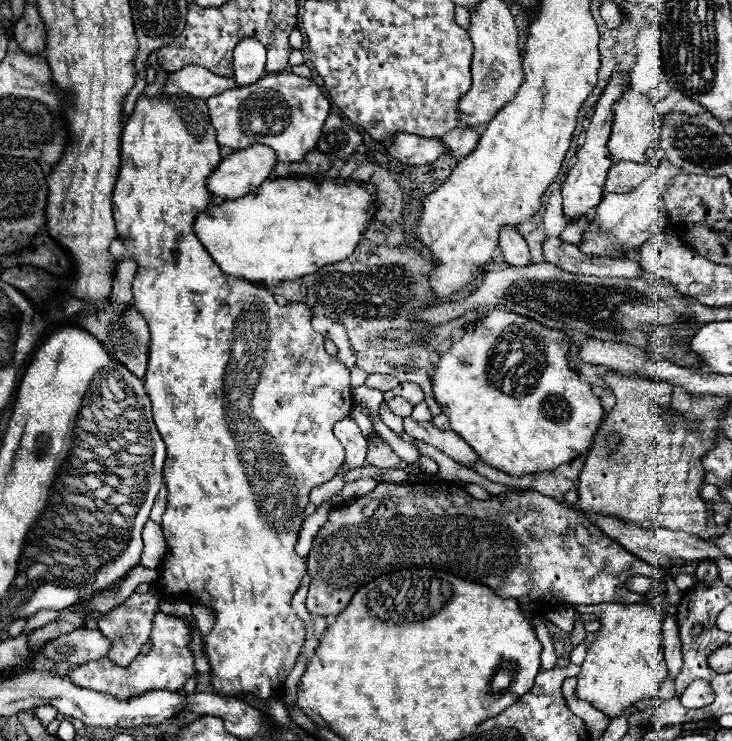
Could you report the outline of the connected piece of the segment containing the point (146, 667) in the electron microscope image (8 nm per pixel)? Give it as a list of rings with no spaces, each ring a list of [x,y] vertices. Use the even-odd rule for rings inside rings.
[[[156,613],[154,625],[152,625],[152,635],[150,635],[154,647],[148,655],[136,657],[128,667],[118,667],[112,663],[108,657],[102,657],[98,661],[90,661],[86,665],[80,665],[68,673],[68,677],[86,689],[94,689],[100,693],[108,693],[120,699],[136,697],[146,691],[154,689],[170,689],[170,691],[180,691],[184,683],[196,675],[194,669],[194,657],[188,649],[190,643],[190,625],[188,621],[164,613]]]

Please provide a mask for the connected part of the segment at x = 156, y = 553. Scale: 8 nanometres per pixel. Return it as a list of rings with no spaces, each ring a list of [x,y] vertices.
[[[148,521],[142,537],[144,537],[144,553],[140,563],[148,569],[158,569],[160,561],[166,555],[166,541],[164,541],[160,525],[156,525],[154,521]]]

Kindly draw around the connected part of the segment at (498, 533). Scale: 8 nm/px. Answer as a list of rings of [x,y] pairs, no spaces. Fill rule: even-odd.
[[[424,481],[424,483],[378,483],[376,489],[372,493],[368,493],[366,497],[360,497],[356,501],[352,501],[350,505],[342,505],[342,507],[334,507],[328,515],[328,521],[324,527],[320,527],[318,535],[314,537],[314,545],[312,545],[312,551],[308,555],[308,565],[310,565],[310,575],[312,575],[312,581],[310,581],[310,589],[308,589],[308,601],[306,601],[306,607],[310,613],[314,615],[338,615],[340,611],[346,609],[348,601],[352,599],[352,595],[366,583],[370,583],[372,579],[384,575],[384,573],[390,573],[394,569],[408,569],[408,567],[430,567],[430,569],[438,569],[438,571],[448,571],[460,579],[468,579],[468,581],[476,581],[476,583],[482,583],[490,589],[494,589],[500,597],[514,597],[514,599],[522,599],[522,597],[528,597],[532,595],[534,601],[542,599],[548,595],[548,603],[564,603],[564,605],[590,605],[590,603],[642,603],[644,595],[640,593],[634,593],[630,589],[626,589],[626,581],[628,577],[634,577],[634,575],[646,575],[646,577],[652,577],[652,579],[662,579],[662,571],[656,571],[654,565],[648,565],[646,561],[634,557],[632,553],[628,553],[622,545],[618,545],[616,541],[608,539],[606,535],[602,535],[602,529],[596,527],[588,517],[584,517],[582,513],[578,515],[578,511],[566,503],[560,503],[556,501],[554,497],[546,497],[534,489],[526,489],[526,491],[508,491],[500,497],[494,497],[494,499],[488,499],[488,501],[478,501],[474,499],[464,487],[460,487],[458,483],[450,483],[450,481]],[[376,497],[384,497],[384,501],[380,503],[380,507],[376,509],[376,513],[372,517],[362,517],[362,507],[366,505],[366,499],[376,499]]]

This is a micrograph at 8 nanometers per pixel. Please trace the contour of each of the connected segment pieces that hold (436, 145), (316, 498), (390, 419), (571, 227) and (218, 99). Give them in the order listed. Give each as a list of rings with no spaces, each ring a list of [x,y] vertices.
[[[398,133],[392,137],[392,143],[386,151],[406,165],[426,165],[438,159],[438,155],[444,151],[444,145],[440,139]]]
[[[336,475],[332,481],[328,481],[328,483],[324,483],[324,485],[320,485],[320,487],[316,487],[316,489],[312,489],[312,493],[310,493],[310,503],[314,503],[316,507],[320,505],[320,503],[324,503],[324,501],[328,501],[334,493],[338,493],[342,487],[344,487],[344,475]]]
[[[382,403],[380,406],[380,417],[383,423],[385,423],[392,431],[398,436],[404,431],[403,418],[392,413],[386,403]]]
[[[584,217],[584,219],[578,219],[578,221],[570,221],[568,225],[566,225],[566,229],[562,231],[562,239],[566,241],[566,243],[572,243],[572,245],[576,245],[576,247],[580,247],[580,243],[582,243],[582,233],[584,233],[584,229],[586,229],[586,225],[588,225],[590,221]]]
[[[268,73],[248,87],[234,87],[208,101],[210,121],[216,131],[218,145],[226,145],[234,151],[262,143],[274,149],[278,161],[298,163],[308,151],[316,147],[322,125],[330,113],[330,103],[322,95],[320,87],[306,77],[294,73]]]

